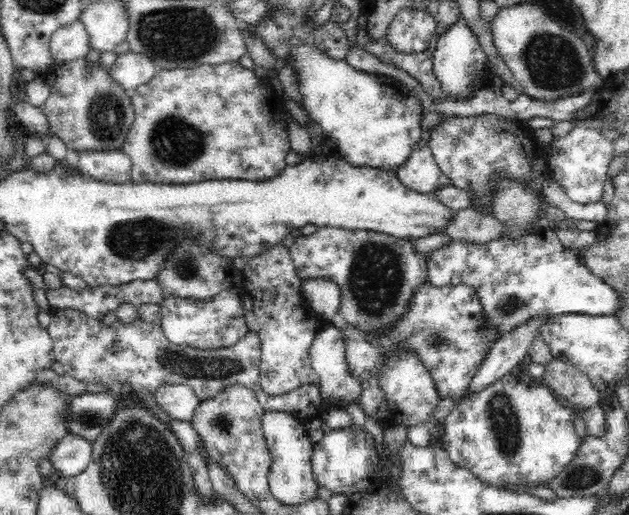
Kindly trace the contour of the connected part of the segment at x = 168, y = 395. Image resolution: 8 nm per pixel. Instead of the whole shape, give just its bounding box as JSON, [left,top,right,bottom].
[154,384,201,422]

